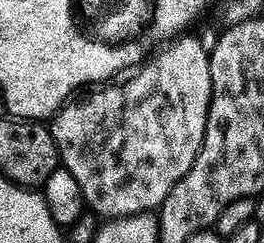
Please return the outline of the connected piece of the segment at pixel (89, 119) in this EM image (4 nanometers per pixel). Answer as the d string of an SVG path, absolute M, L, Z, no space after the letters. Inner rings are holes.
M184 35L170 43L164 44L156 52L160 53L155 58L152 56L146 64L134 70L134 73L136 73L132 81L127 81L124 85L111 83L106 87L96 88L94 91L86 94L88 97L84 101L78 101L79 99L68 101L62 111L55 114L53 120L50 122L49 128L53 139L57 143L57 151L59 152L62 168L67 169L69 175L73 175L73 179L77 179L77 184L81 186L81 195L85 195L85 199L87 200L87 209L100 218L114 219L137 216L142 213L154 214L156 211L162 209L165 199L169 199L173 187L177 187L177 183L181 183L181 179L185 179L185 175L189 175L193 163L197 163L197 155L205 143L205 131L207 130L207 120L209 119L209 111L211 110L213 75L211 74L211 54L208 46L203 46L197 38L191 36Z

